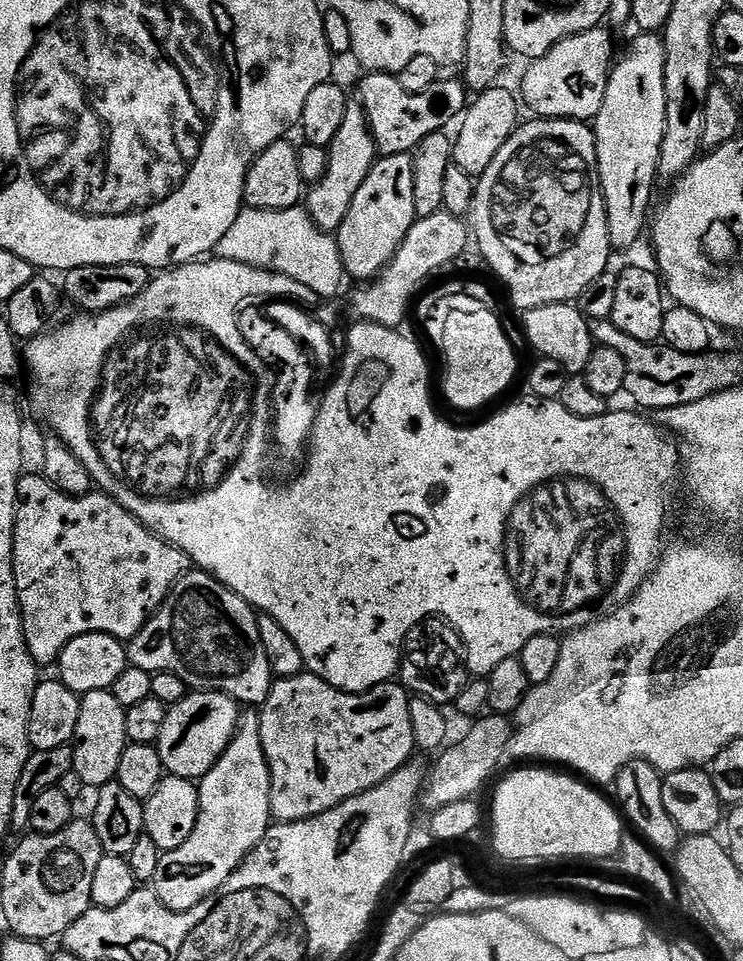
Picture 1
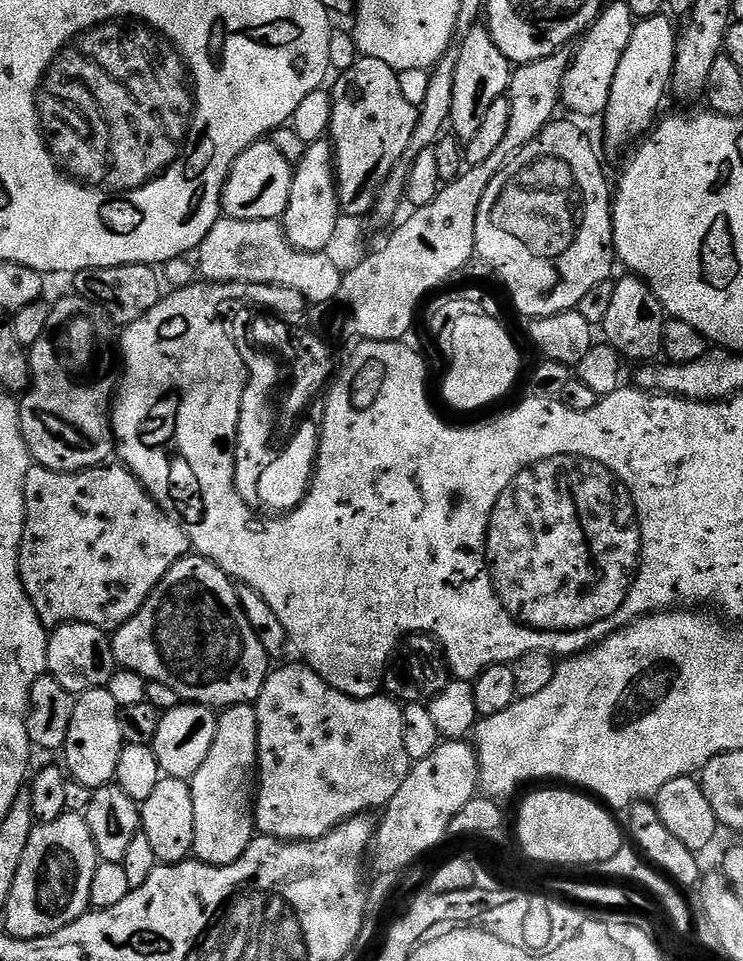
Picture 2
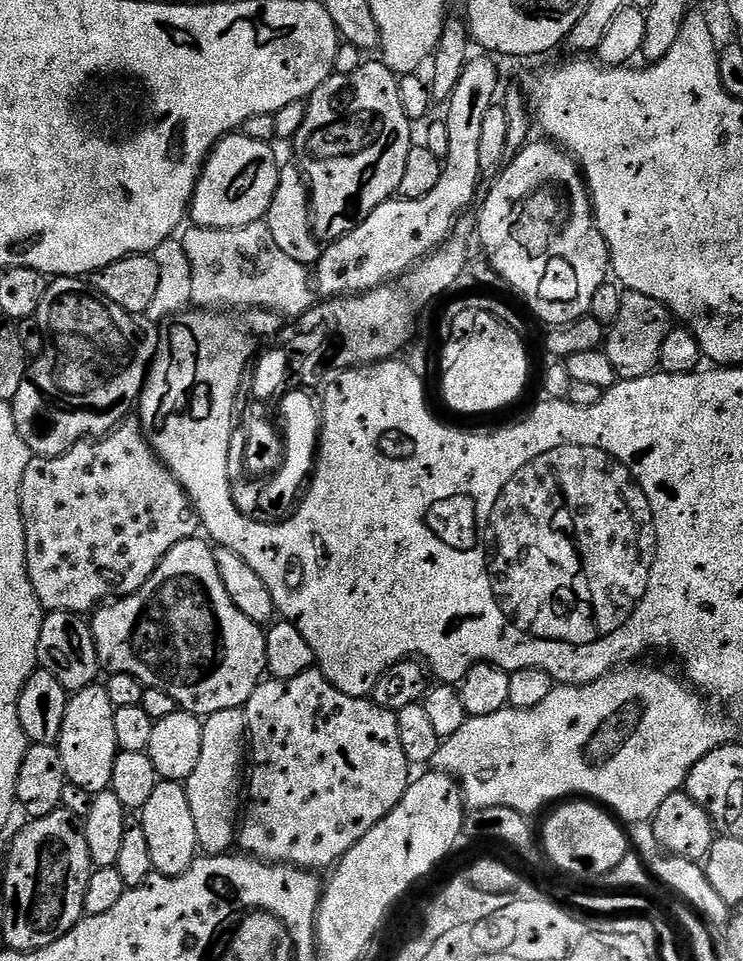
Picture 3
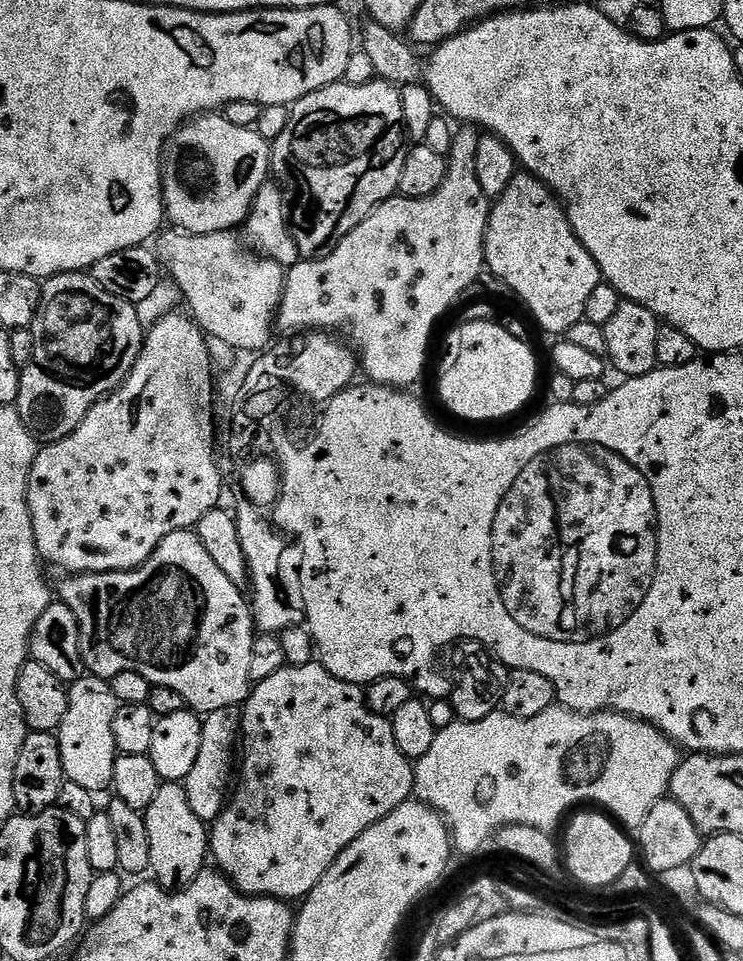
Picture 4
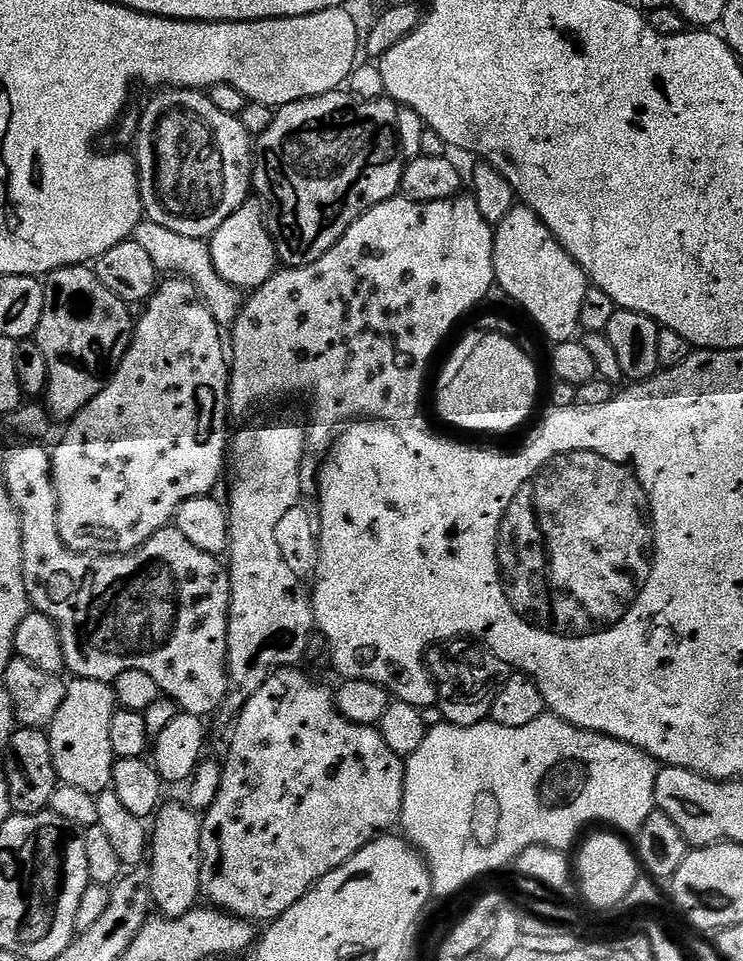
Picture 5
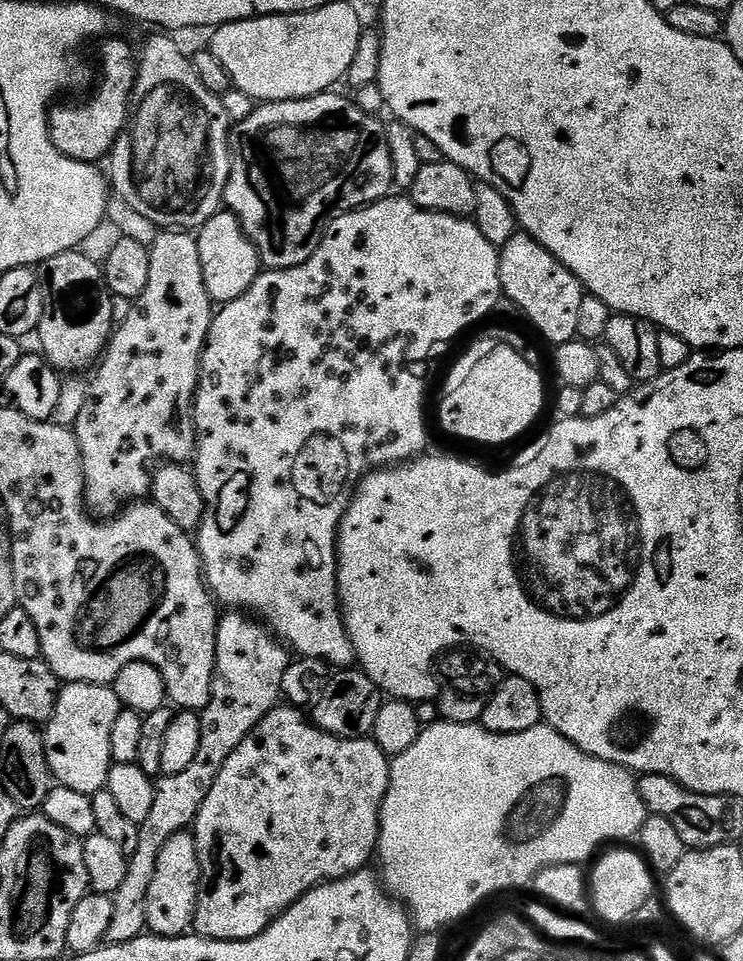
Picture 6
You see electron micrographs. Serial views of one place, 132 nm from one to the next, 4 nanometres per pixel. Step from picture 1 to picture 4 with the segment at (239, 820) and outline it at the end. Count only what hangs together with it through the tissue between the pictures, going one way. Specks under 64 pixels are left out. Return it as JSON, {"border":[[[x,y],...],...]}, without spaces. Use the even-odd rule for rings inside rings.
{"border":[[[240,708],[214,710],[203,717],[202,750],[194,761],[194,770],[183,780],[186,798],[190,798],[190,810],[205,822],[215,822],[226,807],[228,779],[232,776],[232,751],[237,751],[242,736],[242,712]]]}

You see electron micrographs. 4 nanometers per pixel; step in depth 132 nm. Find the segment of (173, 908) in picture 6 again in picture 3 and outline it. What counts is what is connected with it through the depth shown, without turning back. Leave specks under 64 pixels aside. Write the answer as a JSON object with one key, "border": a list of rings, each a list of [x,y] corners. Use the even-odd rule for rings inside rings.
{"border":[[[160,780],[150,794],[150,802],[138,816],[138,823],[146,830],[146,843],[150,846],[152,867],[161,876],[180,876],[195,862],[200,843],[198,830],[194,830],[194,814],[190,814],[188,789],[179,780]]]}

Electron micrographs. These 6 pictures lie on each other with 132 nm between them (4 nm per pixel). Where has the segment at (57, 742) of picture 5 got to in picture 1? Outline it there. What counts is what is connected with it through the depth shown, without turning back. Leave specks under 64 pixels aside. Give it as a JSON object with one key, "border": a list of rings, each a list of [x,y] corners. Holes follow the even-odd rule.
{"border":[[[94,690],[80,696],[80,713],[78,714],[78,730],[71,745],[72,767],[74,776],[93,790],[99,790],[106,784],[116,780],[118,762],[122,762],[122,754],[130,741],[126,734],[126,710],[118,698],[114,698],[111,690]]]}

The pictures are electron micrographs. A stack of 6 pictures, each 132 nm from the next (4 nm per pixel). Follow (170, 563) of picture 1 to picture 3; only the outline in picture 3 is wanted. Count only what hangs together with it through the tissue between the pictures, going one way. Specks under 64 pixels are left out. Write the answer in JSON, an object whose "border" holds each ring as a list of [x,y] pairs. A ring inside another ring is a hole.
{"border":[[[125,422],[108,435],[93,439],[91,442],[76,444],[69,452],[64,452],[60,456],[33,456],[26,466],[26,474],[22,474],[20,505],[26,530],[28,577],[34,586],[34,594],[38,594],[40,605],[48,612],[88,614],[113,598],[134,594],[146,583],[150,574],[154,574],[162,558],[166,558],[166,554],[170,554],[170,550],[178,546],[178,542],[193,539],[202,528],[200,515],[196,513],[191,497],[184,491],[184,486],[178,482],[172,470],[164,465],[163,459],[153,451],[143,428],[136,422]]]}

